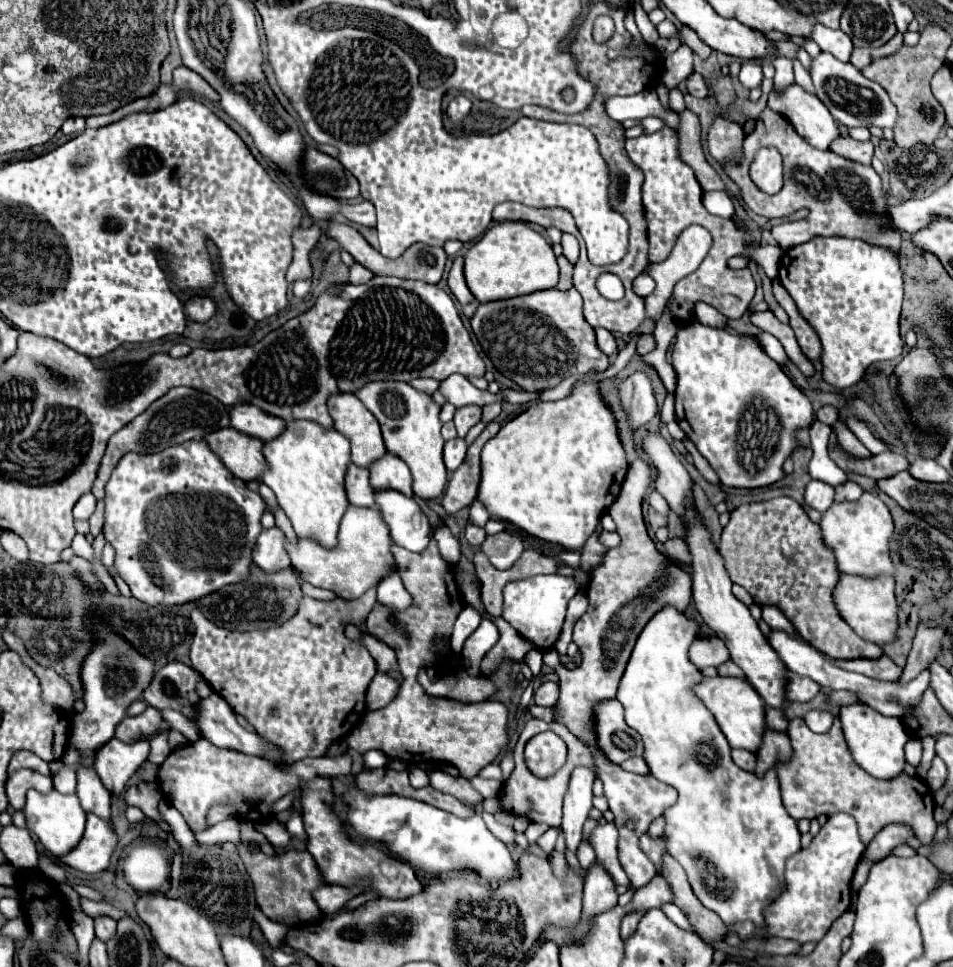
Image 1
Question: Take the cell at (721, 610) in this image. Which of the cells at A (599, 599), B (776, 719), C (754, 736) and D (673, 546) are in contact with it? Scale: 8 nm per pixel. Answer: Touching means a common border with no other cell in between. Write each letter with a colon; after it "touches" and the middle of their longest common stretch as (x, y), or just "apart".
A: touches (691, 587)
B: touches (775, 707)
C: touches (756, 691)
D: touches (689, 550)

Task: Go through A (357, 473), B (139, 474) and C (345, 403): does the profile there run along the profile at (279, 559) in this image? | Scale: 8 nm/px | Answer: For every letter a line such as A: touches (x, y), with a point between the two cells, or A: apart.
A: apart
B: touches (254, 546)
C: apart

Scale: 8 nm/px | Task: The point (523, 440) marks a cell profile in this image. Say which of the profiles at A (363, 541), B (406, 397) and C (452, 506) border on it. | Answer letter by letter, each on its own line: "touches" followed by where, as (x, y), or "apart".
A: apart
B: apart
C: touches (480, 461)

